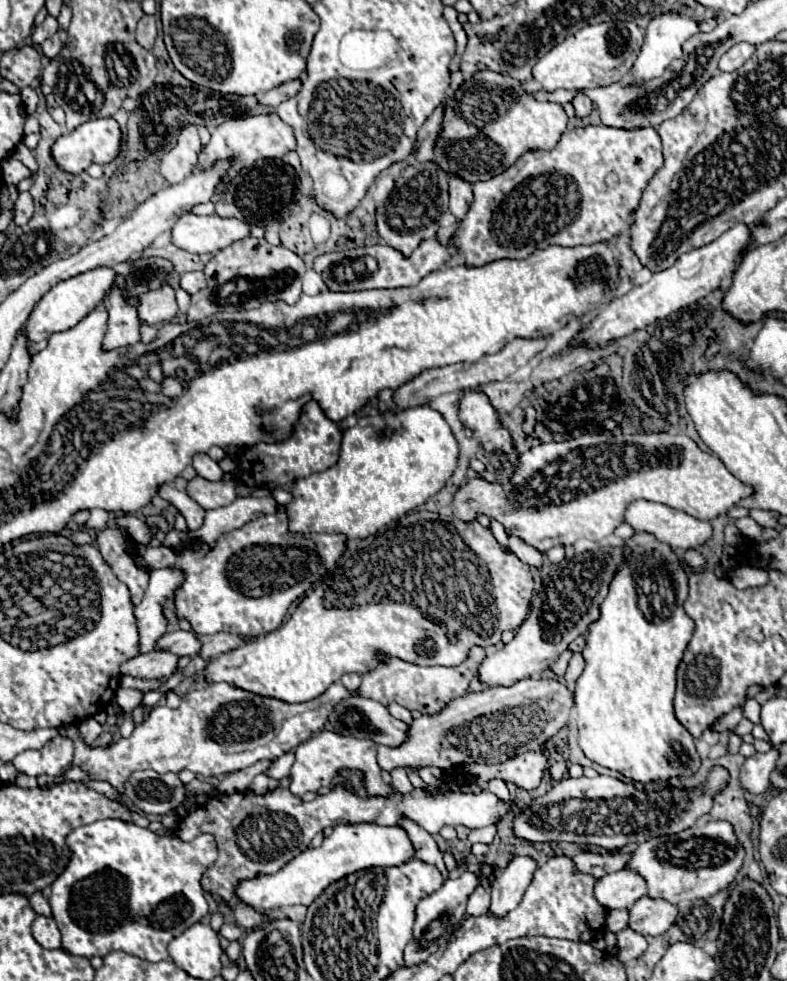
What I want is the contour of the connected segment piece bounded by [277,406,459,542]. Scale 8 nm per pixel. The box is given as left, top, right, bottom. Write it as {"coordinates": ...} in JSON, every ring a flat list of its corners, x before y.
{"coordinates":[[415,406,393,414,371,414,361,416,355,426,347,428,341,438,341,452,335,466,327,468,325,472,311,474,307,478,295,480,291,486,293,500,289,504,279,504,279,512,289,516,289,530,299,534,343,534,349,540,367,538,377,534,397,518,405,516,407,512,415,510,417,506,425,504,433,498,445,482,453,476,457,468,459,444,443,420,443,416,427,406]]}

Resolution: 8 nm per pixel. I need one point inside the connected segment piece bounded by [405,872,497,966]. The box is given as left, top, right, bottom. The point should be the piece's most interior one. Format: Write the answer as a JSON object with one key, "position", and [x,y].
{"position":[438,914]}

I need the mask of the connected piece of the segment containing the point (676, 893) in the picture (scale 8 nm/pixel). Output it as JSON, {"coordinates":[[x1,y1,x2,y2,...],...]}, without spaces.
{"coordinates":[[703,820,679,834,649,838,631,852,625,870,639,874,647,884,649,898,663,898,671,904,683,900,709,898,727,888,741,868,745,850,737,842,729,822]]}

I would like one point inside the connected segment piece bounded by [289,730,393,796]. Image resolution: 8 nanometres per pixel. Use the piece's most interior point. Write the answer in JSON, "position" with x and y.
{"position":[317,762]}

